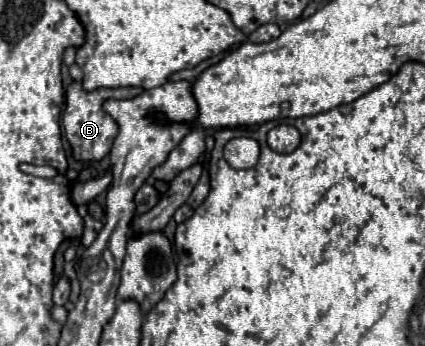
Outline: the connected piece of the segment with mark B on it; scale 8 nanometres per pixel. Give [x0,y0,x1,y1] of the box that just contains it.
[63,87,141,161]

